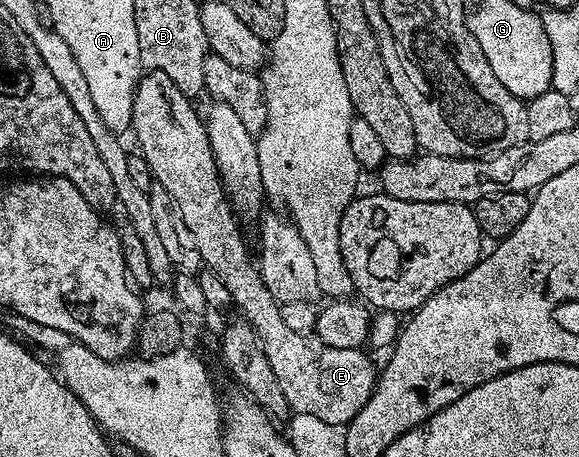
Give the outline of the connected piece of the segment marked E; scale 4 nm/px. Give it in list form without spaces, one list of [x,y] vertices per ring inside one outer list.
[[[185,93],[182,97],[165,97],[165,99],[167,99],[167,117],[169,117],[169,137],[135,135],[136,142],[142,149],[140,152],[143,154],[143,159],[149,164],[152,178],[156,184],[165,187],[172,198],[179,203],[180,211],[187,227],[191,230],[192,238],[195,239],[195,247],[199,249],[204,266],[223,281],[223,286],[227,287],[233,296],[236,308],[241,308],[240,314],[256,331],[257,338],[260,339],[263,351],[267,355],[267,363],[271,363],[271,371],[275,371],[277,382],[290,410],[293,413],[315,415],[315,419],[323,419],[323,423],[328,425],[338,427],[348,425],[355,419],[355,415],[359,415],[359,411],[363,411],[377,388],[378,366],[377,368],[373,366],[373,361],[365,354],[364,348],[331,347],[319,340],[316,335],[290,331],[287,323],[283,323],[281,305],[273,298],[273,292],[262,278],[258,266],[254,262],[253,265],[249,262],[249,249],[241,238],[240,227],[237,226],[239,217],[221,183],[221,174],[217,171],[217,164],[209,146],[202,114],[199,109],[197,113],[196,107],[192,105],[190,94]]]

